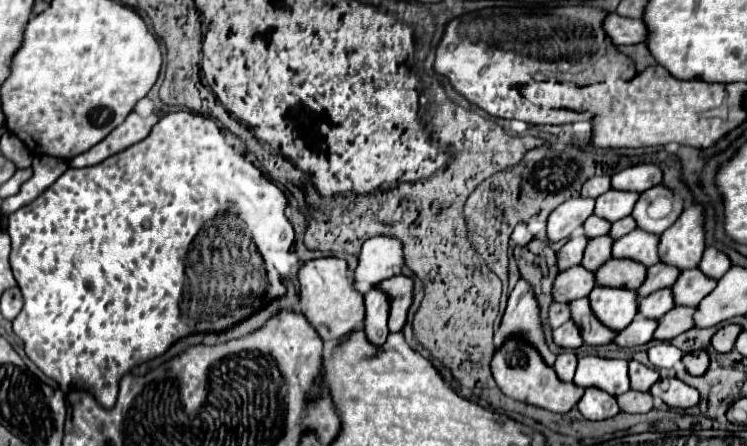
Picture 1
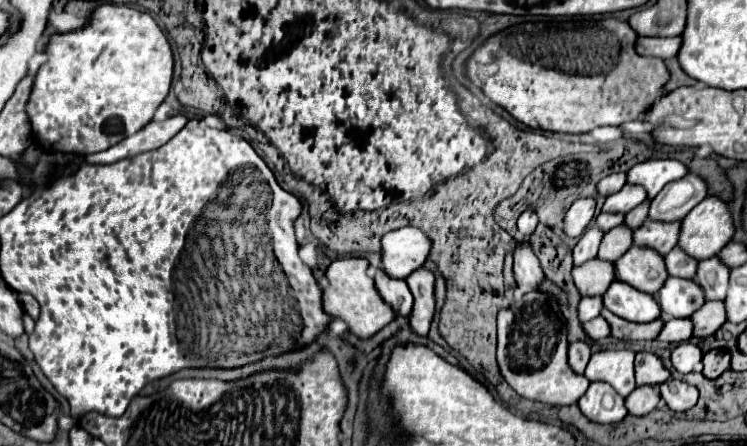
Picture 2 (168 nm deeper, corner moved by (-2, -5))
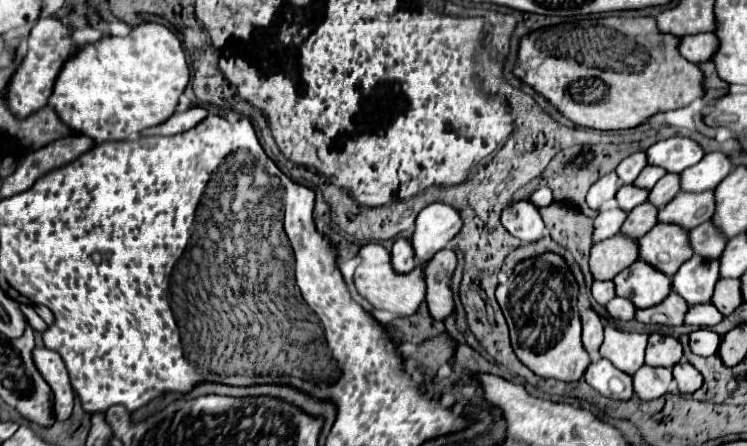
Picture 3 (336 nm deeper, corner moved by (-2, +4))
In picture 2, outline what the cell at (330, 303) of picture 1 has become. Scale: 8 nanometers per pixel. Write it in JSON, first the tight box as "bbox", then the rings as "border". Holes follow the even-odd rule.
{"bbox":[322,257,394,339],"border":[[[360,257],[336,259],[326,269],[328,285],[322,289],[322,309],[326,311],[326,315],[344,321],[348,325],[348,331],[360,339],[374,335],[394,319],[390,307],[386,307],[382,299],[378,299],[378,291],[374,291],[374,281],[366,275],[366,269],[368,269],[366,259]]]}

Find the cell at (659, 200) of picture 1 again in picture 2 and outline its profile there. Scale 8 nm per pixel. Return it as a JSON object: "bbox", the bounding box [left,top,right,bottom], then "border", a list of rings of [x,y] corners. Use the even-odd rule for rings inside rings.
{"bbox":[648,173,706,221],"border":[[[688,173],[683,178],[670,182],[650,203],[648,219],[652,221],[680,221],[692,207],[696,207],[706,197],[706,183],[697,174]]]}

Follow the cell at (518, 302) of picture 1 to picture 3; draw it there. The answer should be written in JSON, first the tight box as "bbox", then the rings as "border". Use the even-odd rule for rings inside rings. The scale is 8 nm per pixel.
{"bbox":[502,200,544,244],"border":[[[530,200],[510,202],[502,212],[502,226],[512,236],[520,238],[524,244],[536,242],[544,234],[544,222],[540,210]]]}

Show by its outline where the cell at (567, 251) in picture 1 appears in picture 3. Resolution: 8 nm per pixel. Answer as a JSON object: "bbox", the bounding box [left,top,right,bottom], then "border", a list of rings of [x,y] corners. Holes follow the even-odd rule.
{"bbox":[594,199,628,242],"border":[[[615,199],[608,200],[606,206],[602,207],[599,209],[600,214],[594,218],[594,242],[614,236],[622,228],[622,222],[628,216],[628,212],[618,207]]]}

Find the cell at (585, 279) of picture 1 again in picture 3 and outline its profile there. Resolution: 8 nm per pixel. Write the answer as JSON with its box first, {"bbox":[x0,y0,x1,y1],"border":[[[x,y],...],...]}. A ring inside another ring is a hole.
{"bbox":[590,234,638,280],"border":[[[614,234],[612,238],[594,244],[590,252],[590,270],[596,280],[612,280],[636,260],[638,242],[624,234]]]}

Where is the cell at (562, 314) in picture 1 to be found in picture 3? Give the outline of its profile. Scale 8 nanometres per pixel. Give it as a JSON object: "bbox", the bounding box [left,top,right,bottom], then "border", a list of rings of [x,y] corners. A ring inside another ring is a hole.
{"bbox":[592,280,616,306],"border":[[[608,280],[608,282],[594,282],[592,284],[592,296],[598,304],[606,306],[614,296],[616,296],[616,288],[614,288],[614,282]]]}

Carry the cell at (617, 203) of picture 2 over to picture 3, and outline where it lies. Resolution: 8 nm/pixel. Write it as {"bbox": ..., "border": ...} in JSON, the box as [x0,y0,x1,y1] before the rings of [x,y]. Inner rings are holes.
{"bbox":[634,166,666,188],"border":[[[646,166],[646,170],[642,170],[642,174],[638,176],[638,180],[636,180],[634,184],[636,184],[636,186],[642,186],[642,188],[652,188],[664,174],[666,174],[664,168]]]}

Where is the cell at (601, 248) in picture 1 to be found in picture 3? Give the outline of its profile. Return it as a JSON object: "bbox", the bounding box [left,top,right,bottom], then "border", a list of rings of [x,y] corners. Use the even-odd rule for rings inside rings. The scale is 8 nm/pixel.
{"bbox":[620,202,658,238],"border":[[[644,202],[638,208],[630,210],[630,214],[628,214],[620,232],[630,236],[630,238],[642,238],[656,224],[658,224],[658,208],[650,202]]]}

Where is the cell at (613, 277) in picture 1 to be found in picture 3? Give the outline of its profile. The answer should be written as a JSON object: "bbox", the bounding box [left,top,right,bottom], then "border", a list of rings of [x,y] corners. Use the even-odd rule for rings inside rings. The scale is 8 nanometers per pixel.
{"bbox":[638,222,694,276],"border":[[[660,222],[654,226],[654,230],[642,236],[638,244],[640,258],[666,272],[666,276],[674,276],[678,268],[694,256],[688,230],[678,224]]]}

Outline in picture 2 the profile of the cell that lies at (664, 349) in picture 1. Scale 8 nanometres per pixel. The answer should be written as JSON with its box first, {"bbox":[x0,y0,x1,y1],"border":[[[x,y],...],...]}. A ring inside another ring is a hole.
{"bbox":[670,343,702,373],"border":[[[680,343],[672,349],[672,355],[670,355],[670,361],[672,361],[672,367],[680,373],[690,373],[694,369],[694,365],[698,365],[702,361],[702,351],[698,345],[692,345],[692,343]]]}

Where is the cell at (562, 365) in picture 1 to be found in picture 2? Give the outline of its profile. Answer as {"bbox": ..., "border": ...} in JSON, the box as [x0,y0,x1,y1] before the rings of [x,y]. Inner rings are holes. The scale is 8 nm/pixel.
{"bbox":[568,341,590,375],"border":[[[576,341],[568,347],[568,363],[570,363],[570,369],[578,375],[584,373],[586,369],[586,363],[590,359],[590,347],[582,341]]]}

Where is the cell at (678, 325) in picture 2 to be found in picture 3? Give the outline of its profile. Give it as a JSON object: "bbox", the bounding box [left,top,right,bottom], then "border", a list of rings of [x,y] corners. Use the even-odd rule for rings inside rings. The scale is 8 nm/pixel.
{"bbox":[686,302,724,328],"border":[[[712,302],[690,306],[690,310],[686,314],[686,324],[696,324],[702,328],[712,328],[722,320],[724,320],[724,314]]]}

